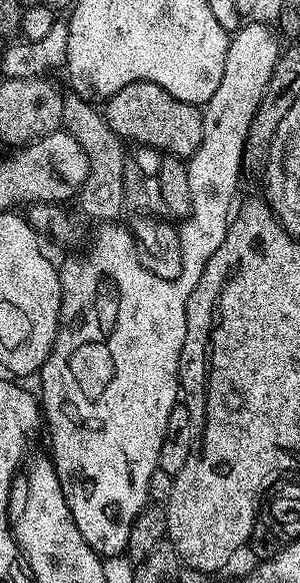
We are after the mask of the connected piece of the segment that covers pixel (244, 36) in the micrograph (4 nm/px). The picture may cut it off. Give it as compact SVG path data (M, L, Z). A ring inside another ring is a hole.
M245 21L240 29L231 35L228 43L228 51L226 52L226 60L224 61L222 80L218 84L218 92L214 92L214 96L210 96L210 100L205 102L202 107L204 115L204 139L200 147L192 153L192 157L187 159L186 162L189 172L191 213L178 226L180 231L180 251L182 252L180 274L176 278L159 278L150 273L140 263L140 256L134 249L131 233L123 225L117 224L115 221L97 225L95 227L97 230L93 232L92 239L88 242L88 251L81 258L72 258L65 266L61 265L59 267L60 323L58 324L58 332L54 340L54 348L50 352L46 364L38 372L38 379L40 378L38 401L42 407L42 418L46 423L46 430L48 426L48 434L52 437L50 457L56 466L58 480L62 484L62 492L66 496L66 504L70 508L70 516L74 516L74 524L78 524L78 532L82 532L82 536L86 536L86 544L90 544L92 551L100 555L101 559L104 560L116 555L123 555L127 551L128 541L130 540L130 528L134 524L138 512L142 512L144 507L149 505L150 502L148 497L150 476L154 476L154 472L160 465L162 440L166 436L166 420L170 420L170 412L177 406L178 399L181 397L180 381L176 373L178 372L180 357L182 356L182 344L186 340L186 316L189 314L188 298L194 292L194 288L198 284L198 280L202 276L202 272L206 268L210 256L214 256L214 252L218 252L218 248L222 248L222 244L226 240L230 215L233 213L234 203L237 201L237 174L240 166L242 167L244 159L244 145L246 144L246 136L250 132L250 120L262 100L262 92L266 92L268 81L274 72L274 64L280 59L282 53L282 45L280 46L279 40L276 39L277 31L273 30L268 26L263 26L260 22Z

